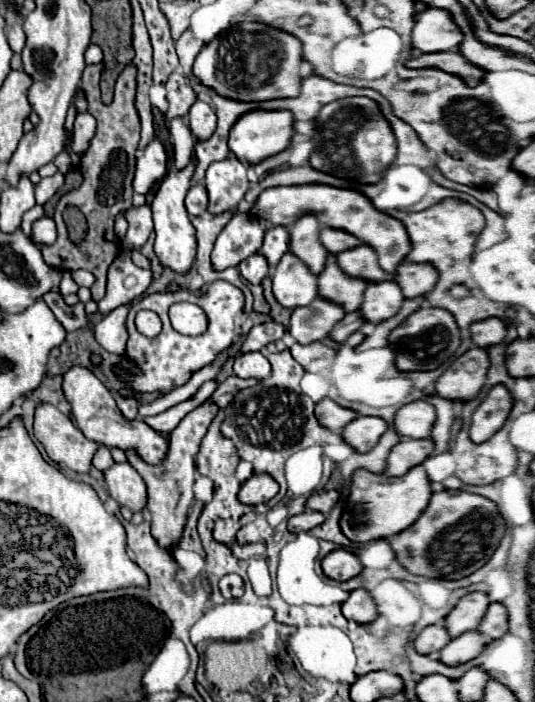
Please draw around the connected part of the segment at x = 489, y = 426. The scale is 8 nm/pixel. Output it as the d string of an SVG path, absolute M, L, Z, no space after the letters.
M504 385L492 387L488 397L480 403L480 407L472 415L470 439L472 443L488 441L498 429L502 429L512 409L512 397L504 391Z

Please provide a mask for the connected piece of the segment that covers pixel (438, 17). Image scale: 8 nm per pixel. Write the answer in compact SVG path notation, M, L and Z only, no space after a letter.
M426 9L416 17L412 29L412 47L422 53L452 51L460 45L462 33L454 25L448 11Z

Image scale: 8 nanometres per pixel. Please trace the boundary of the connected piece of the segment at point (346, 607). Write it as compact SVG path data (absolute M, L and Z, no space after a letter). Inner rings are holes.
M354 589L350 597L342 603L342 615L356 623L370 623L376 619L376 605L366 589Z

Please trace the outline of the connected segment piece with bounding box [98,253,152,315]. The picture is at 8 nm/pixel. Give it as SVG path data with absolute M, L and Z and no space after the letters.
M120 253L108 267L106 297L98 303L98 313L108 315L116 307L140 299L150 283L152 283L152 271L136 267L130 255Z

